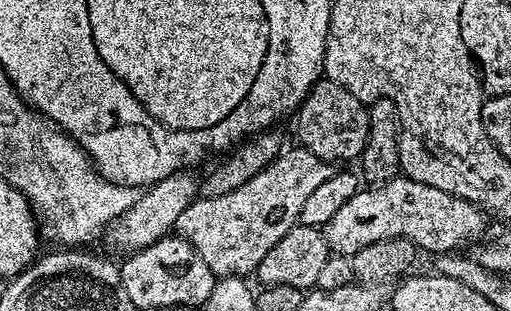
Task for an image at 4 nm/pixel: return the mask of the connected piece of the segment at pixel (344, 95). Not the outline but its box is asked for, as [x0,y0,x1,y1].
[296,80,370,164]

